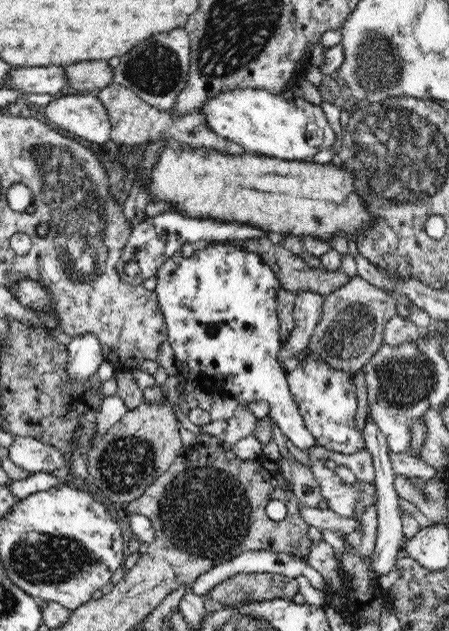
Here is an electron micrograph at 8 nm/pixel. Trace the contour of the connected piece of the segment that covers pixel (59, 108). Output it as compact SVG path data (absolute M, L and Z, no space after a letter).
M97 91L59 94L42 108L45 117L52 123L58 124L70 133L76 133L86 141L92 143L111 141L111 119Z

